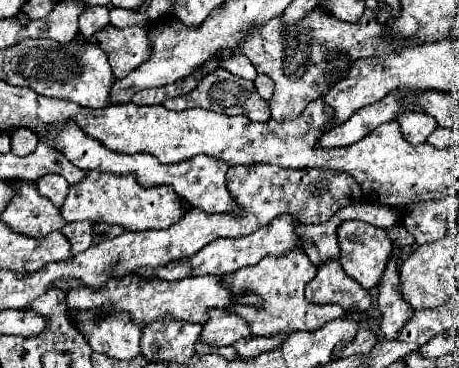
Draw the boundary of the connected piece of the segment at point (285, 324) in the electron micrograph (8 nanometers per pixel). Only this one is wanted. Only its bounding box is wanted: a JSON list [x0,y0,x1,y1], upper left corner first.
[223,248,345,336]

